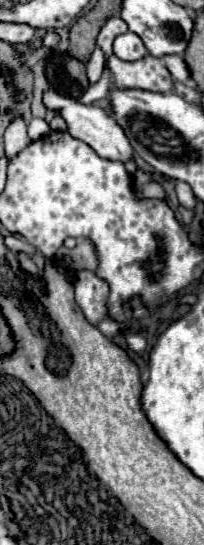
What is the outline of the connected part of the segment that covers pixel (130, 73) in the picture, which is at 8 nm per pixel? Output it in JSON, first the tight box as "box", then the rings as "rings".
{"box":[105,56,173,92],"rings":[[[117,56],[105,58],[105,68],[111,72],[111,88],[115,90],[149,90],[149,92],[171,92],[173,80],[161,60],[145,56],[135,62],[119,60]]]}

